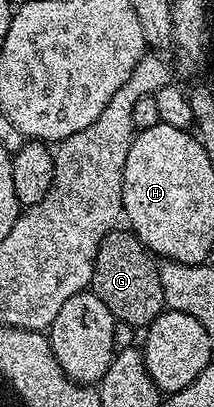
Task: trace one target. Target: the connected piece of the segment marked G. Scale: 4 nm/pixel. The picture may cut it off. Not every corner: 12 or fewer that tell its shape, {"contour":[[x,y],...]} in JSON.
{"contour":[[125,228],[103,236],[92,292],[116,321],[166,309],[158,259]]}

